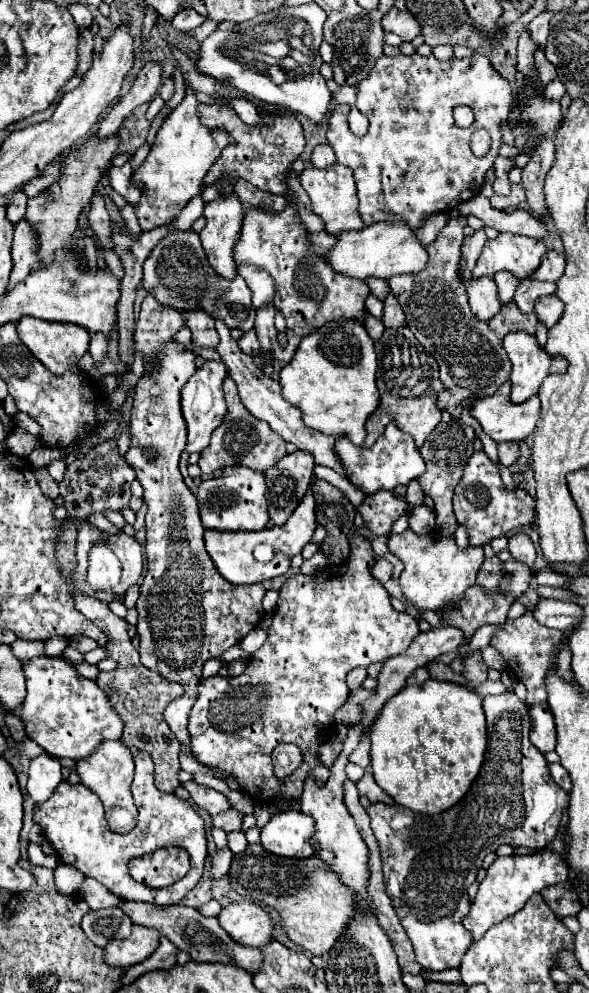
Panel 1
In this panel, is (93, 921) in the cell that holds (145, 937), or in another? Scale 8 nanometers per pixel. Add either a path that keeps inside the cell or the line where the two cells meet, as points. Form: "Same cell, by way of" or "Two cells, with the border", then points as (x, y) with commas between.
Two cells, with the border (104, 949), (111, 941), (129, 938), (133, 925)

